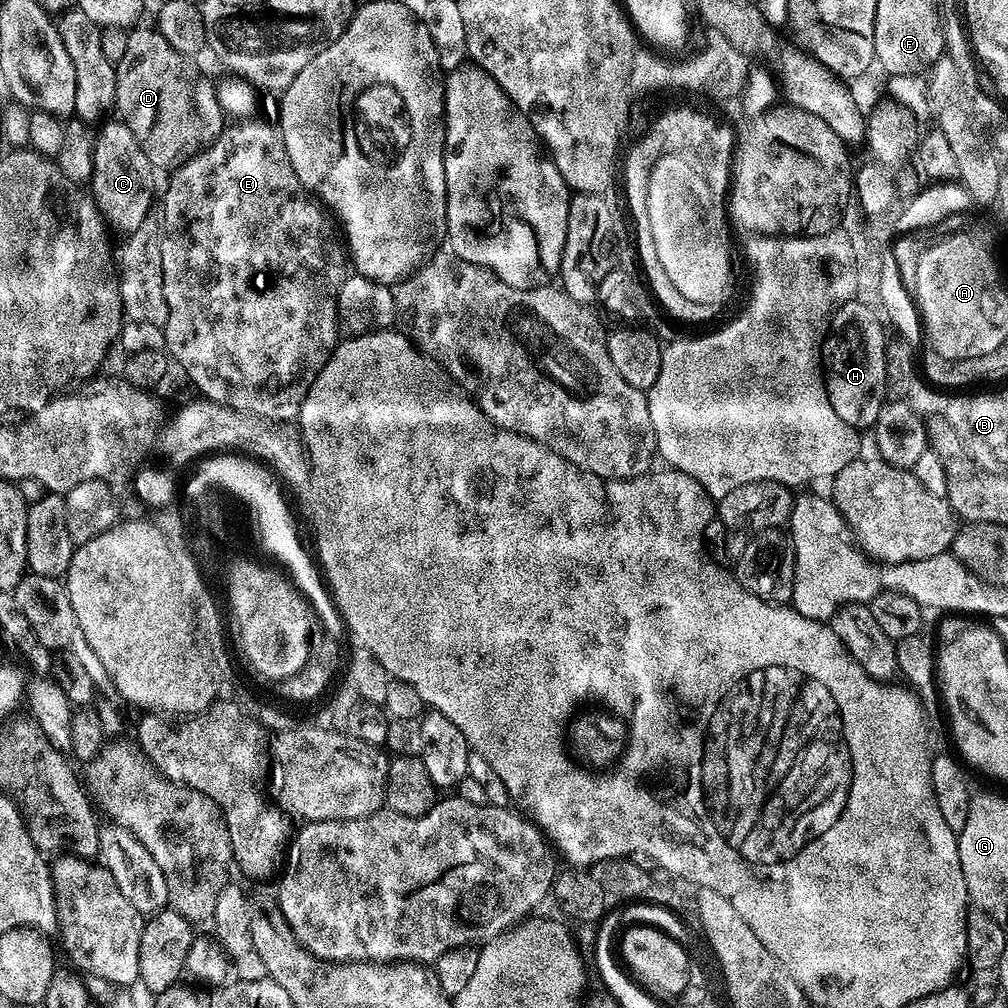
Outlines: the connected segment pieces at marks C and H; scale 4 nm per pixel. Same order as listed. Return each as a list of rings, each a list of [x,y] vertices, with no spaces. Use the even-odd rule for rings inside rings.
[[[119,118],[106,120],[99,125],[101,128],[95,133],[90,195],[104,215],[109,229],[116,231],[117,228],[120,234],[127,234],[138,230],[138,226],[142,226],[142,222],[150,218],[151,212],[148,211],[151,208],[153,211],[154,201],[158,196],[158,172],[152,167],[150,158],[146,158],[138,138],[134,138],[134,134],[130,132],[130,126]]]
[[[850,299],[833,312],[822,341],[822,375],[830,406],[834,406],[834,414],[846,426],[857,430],[873,427],[889,395],[886,378],[889,337],[884,336],[884,328],[885,321],[877,309]]]

